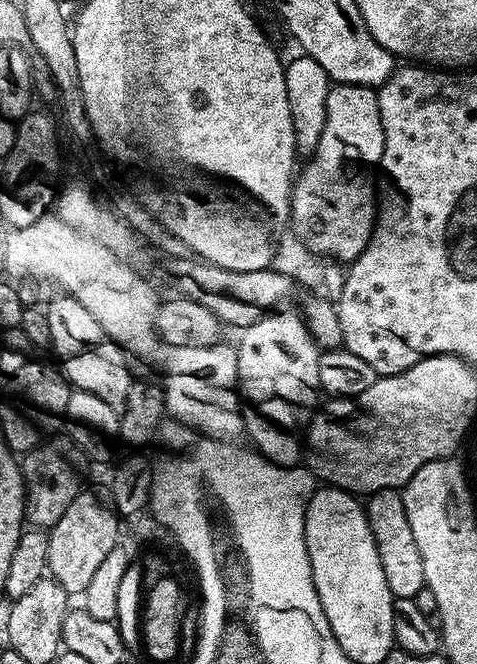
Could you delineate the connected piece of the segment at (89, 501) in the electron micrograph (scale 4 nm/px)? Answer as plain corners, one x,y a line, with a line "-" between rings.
82,490
66,506
66,514
58,518
58,522
48,532
48,572
51,579
58,581
70,594
83,594
91,581
93,575
97,573
98,566
105,561
106,554
117,547
119,538
120,516
113,511
111,499
107,495
99,496
96,492

